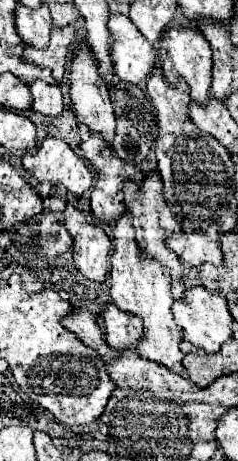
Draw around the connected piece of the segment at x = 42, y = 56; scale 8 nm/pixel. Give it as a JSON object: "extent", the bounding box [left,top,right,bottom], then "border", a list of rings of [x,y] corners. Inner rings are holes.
{"extent":[23,25,75,79],"border":[[[67,25],[67,27],[61,27],[61,29],[53,27],[49,47],[37,49],[37,47],[25,43],[23,61],[37,63],[39,67],[49,67],[51,75],[55,79],[61,79],[63,73],[65,73],[67,57],[69,57],[73,47],[75,47],[75,27],[73,25]]]}

